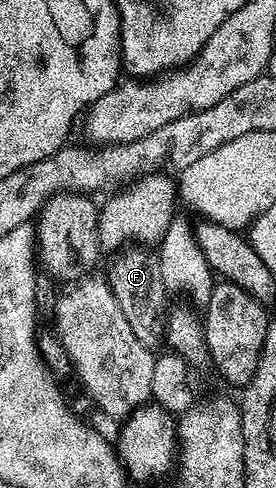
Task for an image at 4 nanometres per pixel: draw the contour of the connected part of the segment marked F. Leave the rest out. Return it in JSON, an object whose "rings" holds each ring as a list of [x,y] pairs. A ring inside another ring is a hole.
{"rings":[[[131,247],[120,252],[109,269],[107,282],[132,328],[133,335],[150,350],[163,345],[166,332],[166,319],[169,315],[167,296],[169,290],[164,285],[158,252],[141,247]]]}

